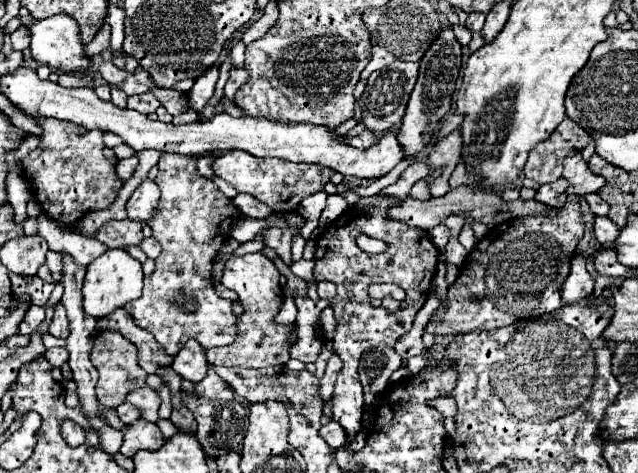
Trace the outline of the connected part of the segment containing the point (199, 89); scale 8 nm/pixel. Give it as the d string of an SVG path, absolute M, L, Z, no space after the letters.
M210 68L204 72L204 76L200 76L194 86L192 86L192 92L188 94L188 102L190 102L190 108L194 108L196 112L202 112L206 102L214 96L214 86L216 86L216 80L218 80L218 68Z

